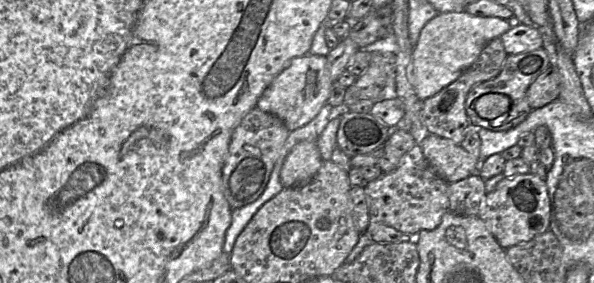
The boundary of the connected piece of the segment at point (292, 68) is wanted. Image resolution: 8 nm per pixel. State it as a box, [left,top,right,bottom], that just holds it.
[256,54,332,131]

